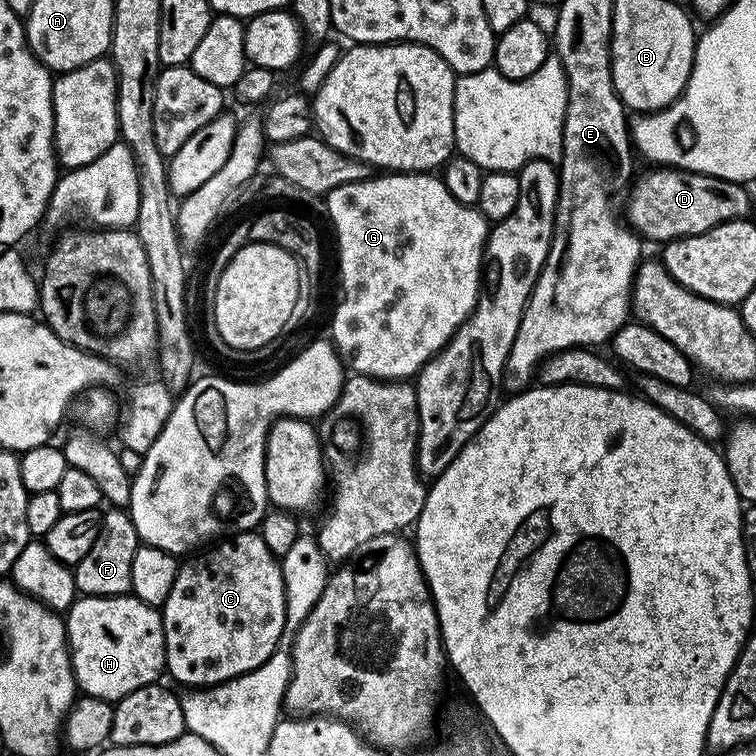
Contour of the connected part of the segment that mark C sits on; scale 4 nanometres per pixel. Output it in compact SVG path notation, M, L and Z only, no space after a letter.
M259 531L237 532L227 538L221 539L219 542L213 543L209 548L212 548L209 552L201 551L199 554L185 559L188 561L185 564L183 561L177 567L174 586L170 586L170 594L162 605L166 672L169 677L172 675L178 683L185 684L183 687L188 690L210 688L213 684L221 684L227 680L237 679L242 674L246 674L250 670L262 666L262 662L266 662L270 658L270 654L274 654L276 649L280 647L280 635L286 630L284 619L288 611L286 610L286 594L284 593L284 583L282 582L280 561L274 554L270 554L266 542L262 542Z

